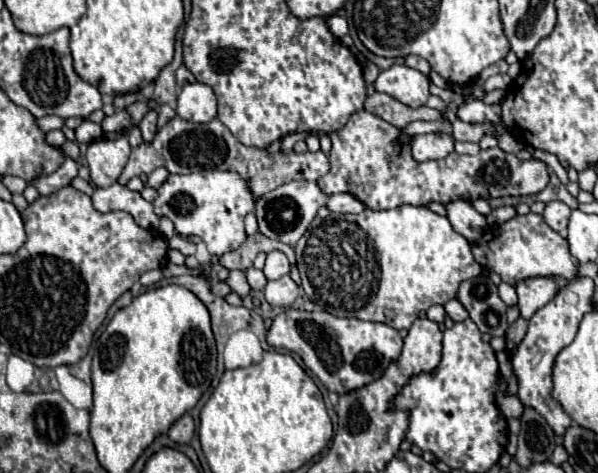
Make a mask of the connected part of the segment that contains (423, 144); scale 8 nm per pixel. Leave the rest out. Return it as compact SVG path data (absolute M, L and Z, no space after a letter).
M427 133L411 139L411 153L415 161L443 159L453 151L453 137L443 133Z

